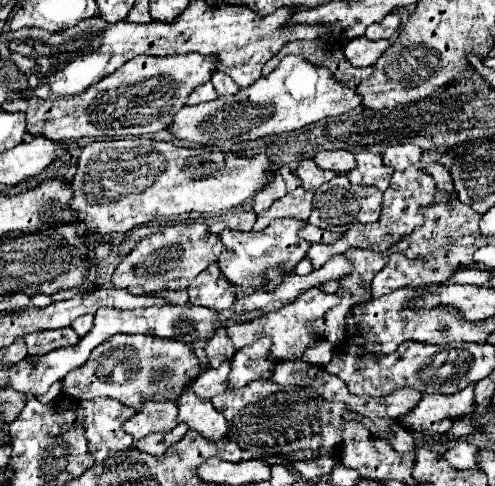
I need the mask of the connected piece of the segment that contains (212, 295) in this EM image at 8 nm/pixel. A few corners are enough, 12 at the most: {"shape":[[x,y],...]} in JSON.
{"shape":[[213,264],[189,284],[189,302],[227,310],[233,284]]}

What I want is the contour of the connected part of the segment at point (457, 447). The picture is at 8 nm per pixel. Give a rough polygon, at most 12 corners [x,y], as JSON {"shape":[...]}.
{"shape":[[467,440],[451,442],[443,454],[453,468],[479,468],[479,448]]}

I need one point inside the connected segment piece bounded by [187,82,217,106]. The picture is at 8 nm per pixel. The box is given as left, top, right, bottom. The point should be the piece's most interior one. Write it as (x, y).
(205, 92)

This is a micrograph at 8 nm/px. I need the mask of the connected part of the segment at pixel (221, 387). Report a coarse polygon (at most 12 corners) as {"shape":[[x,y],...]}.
{"shape":[[229,362],[193,382],[193,392],[211,400],[227,390]]}

